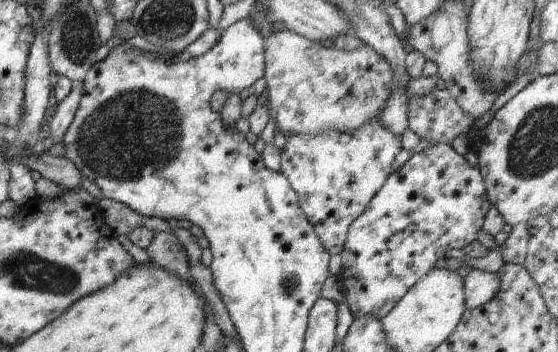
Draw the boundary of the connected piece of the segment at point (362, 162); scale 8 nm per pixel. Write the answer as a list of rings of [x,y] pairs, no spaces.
[[[380,118],[372,119],[352,132],[324,131],[317,135],[286,137],[286,143],[280,150],[281,173],[297,192],[299,207],[306,220],[315,228],[317,239],[331,255],[340,254],[350,225],[364,212],[372,197],[384,186],[393,171],[392,162],[402,149],[401,136],[396,136],[385,127]]]

